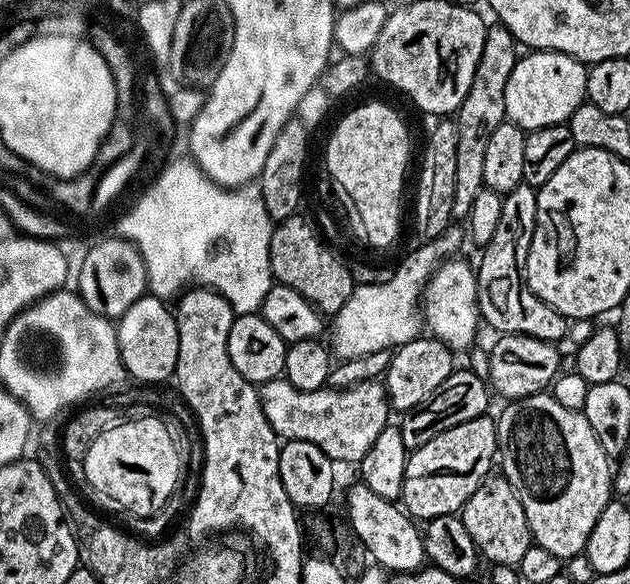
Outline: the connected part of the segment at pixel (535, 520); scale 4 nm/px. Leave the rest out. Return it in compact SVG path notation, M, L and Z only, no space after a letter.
M550 393L530 395L524 399L512 399L500 415L497 415L497 463L504 479L513 485L525 509L525 521L529 521L534 546L549 549L557 558L568 561L587 550L589 533L597 525L597 517L613 499L613 463L601 449L601 441L593 433L582 411L565 409Z

